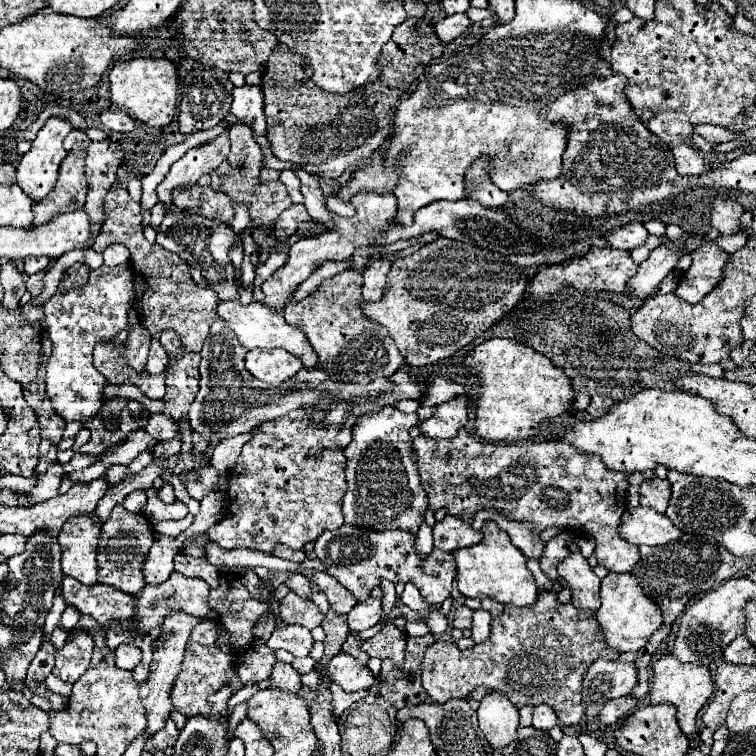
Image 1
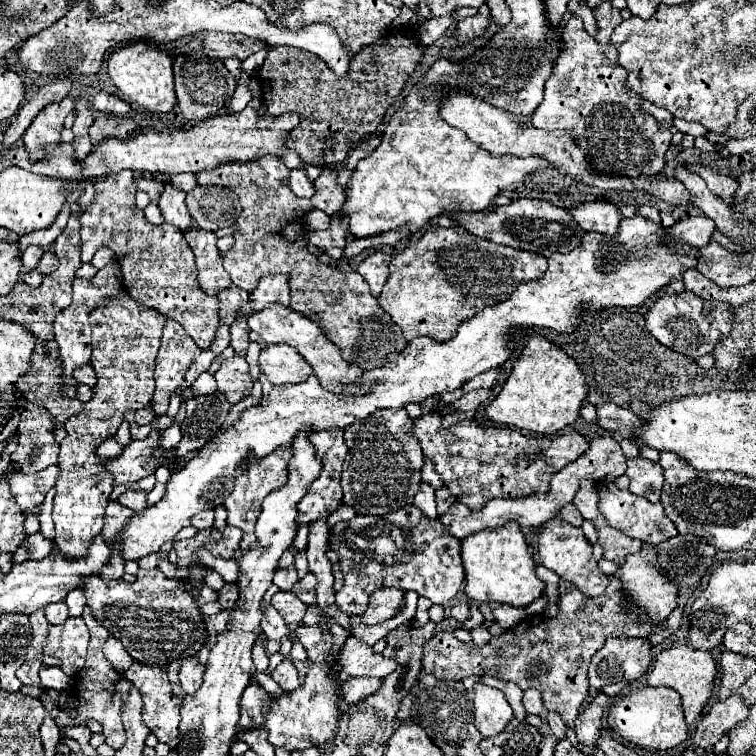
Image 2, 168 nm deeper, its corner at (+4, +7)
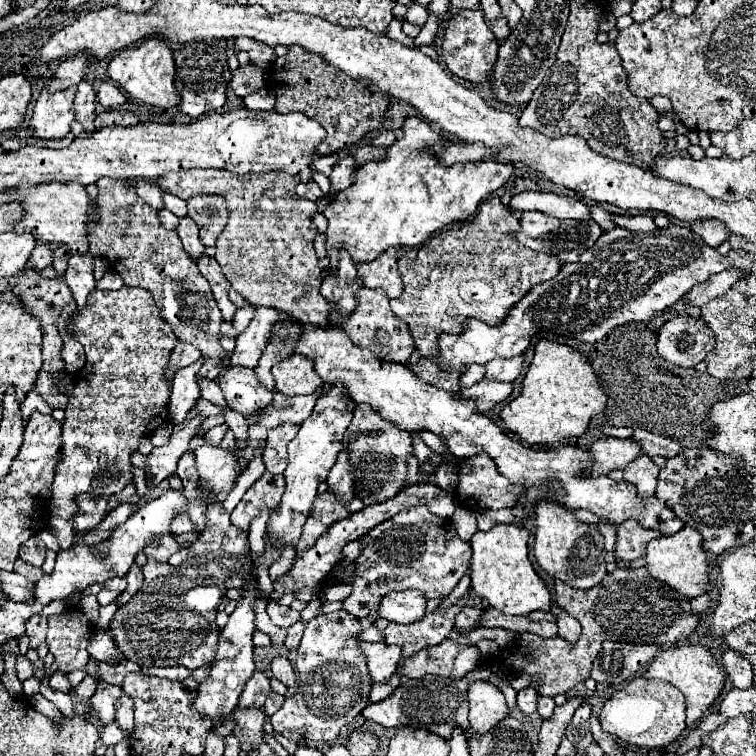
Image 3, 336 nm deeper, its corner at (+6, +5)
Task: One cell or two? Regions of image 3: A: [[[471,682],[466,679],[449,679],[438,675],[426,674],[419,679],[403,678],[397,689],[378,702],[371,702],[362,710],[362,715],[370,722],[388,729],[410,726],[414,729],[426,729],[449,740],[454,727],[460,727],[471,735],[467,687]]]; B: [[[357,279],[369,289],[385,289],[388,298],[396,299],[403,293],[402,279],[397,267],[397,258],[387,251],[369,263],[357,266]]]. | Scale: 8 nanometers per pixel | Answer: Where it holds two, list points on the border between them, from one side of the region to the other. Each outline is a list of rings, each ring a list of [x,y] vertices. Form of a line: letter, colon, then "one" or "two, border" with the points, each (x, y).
A: one
B: one

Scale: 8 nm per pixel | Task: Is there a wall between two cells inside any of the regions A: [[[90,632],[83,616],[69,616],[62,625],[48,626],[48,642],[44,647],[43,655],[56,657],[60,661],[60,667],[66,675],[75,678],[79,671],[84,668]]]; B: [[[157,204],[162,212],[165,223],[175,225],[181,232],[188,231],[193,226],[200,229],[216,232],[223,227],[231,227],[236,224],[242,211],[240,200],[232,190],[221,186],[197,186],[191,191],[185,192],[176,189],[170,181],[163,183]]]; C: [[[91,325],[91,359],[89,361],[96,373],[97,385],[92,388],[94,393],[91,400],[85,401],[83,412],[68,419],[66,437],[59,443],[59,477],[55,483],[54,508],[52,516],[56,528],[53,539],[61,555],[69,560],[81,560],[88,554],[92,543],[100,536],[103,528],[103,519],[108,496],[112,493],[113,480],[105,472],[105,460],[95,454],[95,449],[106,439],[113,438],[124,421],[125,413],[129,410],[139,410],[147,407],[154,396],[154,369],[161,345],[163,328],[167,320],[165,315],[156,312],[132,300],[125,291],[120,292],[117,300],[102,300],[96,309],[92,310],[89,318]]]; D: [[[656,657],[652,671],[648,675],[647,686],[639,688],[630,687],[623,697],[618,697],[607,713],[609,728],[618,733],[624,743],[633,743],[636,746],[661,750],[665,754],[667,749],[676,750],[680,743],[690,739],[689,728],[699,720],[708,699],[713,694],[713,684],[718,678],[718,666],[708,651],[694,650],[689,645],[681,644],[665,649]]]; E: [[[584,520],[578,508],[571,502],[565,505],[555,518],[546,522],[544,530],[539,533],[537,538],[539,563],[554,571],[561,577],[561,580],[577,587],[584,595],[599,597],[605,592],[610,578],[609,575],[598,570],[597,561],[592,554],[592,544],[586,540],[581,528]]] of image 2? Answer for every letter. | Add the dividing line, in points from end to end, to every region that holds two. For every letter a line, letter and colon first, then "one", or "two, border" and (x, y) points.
A: one
B: two, border (186, 192), (184, 202), (195, 225)
C: one
D: two, border (647, 686), (662, 685), (671, 688), (680, 698), (684, 722), (689, 727)
E: two, border (554, 518), (567, 522), (580, 527)

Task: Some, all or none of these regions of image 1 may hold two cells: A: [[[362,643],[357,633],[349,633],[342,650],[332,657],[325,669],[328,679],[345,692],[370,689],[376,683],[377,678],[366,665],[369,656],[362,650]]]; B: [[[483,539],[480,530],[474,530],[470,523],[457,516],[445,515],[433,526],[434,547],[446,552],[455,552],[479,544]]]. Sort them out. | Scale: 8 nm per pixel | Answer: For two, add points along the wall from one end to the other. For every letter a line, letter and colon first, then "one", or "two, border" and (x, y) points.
A: two, border (340, 651), (353, 655), (361, 663), (365, 664)
B: one

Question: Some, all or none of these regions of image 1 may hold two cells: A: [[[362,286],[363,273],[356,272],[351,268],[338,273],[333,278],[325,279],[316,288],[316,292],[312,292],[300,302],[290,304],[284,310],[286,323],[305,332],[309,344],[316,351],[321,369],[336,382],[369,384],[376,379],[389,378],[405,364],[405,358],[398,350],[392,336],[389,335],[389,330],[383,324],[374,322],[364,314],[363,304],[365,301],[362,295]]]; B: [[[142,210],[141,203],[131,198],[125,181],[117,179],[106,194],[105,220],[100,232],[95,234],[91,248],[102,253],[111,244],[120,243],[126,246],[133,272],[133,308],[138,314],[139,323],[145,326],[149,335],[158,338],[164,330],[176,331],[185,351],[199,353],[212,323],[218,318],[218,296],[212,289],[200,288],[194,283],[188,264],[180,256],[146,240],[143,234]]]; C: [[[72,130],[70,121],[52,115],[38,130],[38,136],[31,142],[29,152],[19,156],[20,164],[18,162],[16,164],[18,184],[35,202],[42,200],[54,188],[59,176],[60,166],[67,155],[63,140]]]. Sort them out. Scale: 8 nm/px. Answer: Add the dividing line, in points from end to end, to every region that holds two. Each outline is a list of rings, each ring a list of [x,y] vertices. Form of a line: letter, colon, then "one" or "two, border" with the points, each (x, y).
A: one
B: one
C: one

